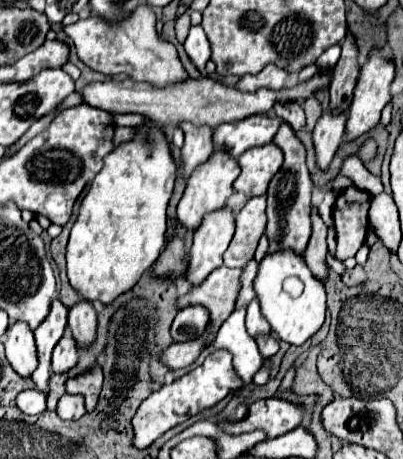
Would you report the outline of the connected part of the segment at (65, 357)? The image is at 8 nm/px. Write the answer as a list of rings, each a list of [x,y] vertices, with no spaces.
[[[67,331],[63,335],[63,339],[57,343],[57,347],[53,349],[53,363],[51,363],[51,371],[55,375],[67,373],[69,369],[73,369],[77,363],[77,347],[75,347],[75,339],[71,337],[71,333]]]

